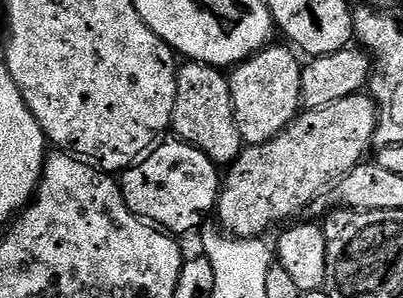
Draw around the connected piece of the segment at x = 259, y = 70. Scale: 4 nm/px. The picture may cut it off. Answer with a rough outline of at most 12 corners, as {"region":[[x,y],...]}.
{"region":[[266,46],[229,76],[246,145],[275,138],[303,108],[302,61]]}

